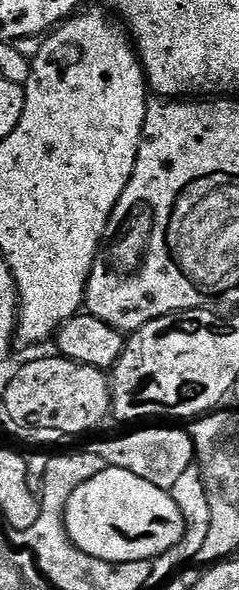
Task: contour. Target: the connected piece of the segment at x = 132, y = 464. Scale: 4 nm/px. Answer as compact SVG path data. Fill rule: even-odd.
M151 423L146 427L132 428L135 429L132 433L123 433L120 437L107 437L93 445L93 452L101 455L104 466L133 471L133 475L149 479L153 487L170 491L173 483L177 483L177 479L181 479L181 475L185 475L187 468L195 461L195 445L186 428L166 429L163 425L166 424Z

